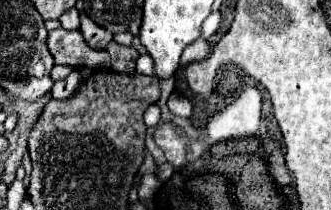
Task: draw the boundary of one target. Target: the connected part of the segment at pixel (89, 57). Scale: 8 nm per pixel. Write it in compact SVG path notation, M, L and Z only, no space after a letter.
M57 28L57 30L49 32L47 48L49 48L55 64L65 64L65 66L85 64L91 70L109 68L109 54L89 48L79 30Z

